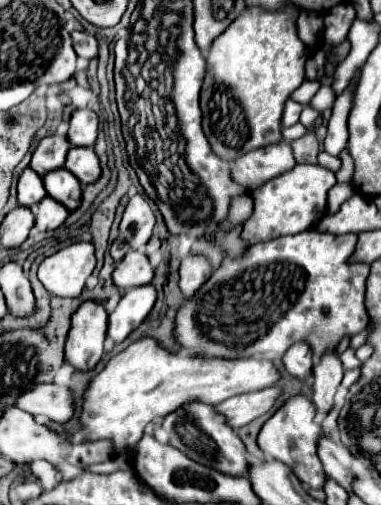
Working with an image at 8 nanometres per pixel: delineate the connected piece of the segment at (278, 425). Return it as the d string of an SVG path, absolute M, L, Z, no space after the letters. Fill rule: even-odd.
M292 396L260 430L258 434L258 446L268 458L280 460L288 464L294 474L300 478L300 482L308 488L322 488L326 482L326 474L322 468L322 462L316 454L320 438L320 424L316 422L316 408L314 404L304 396Z

